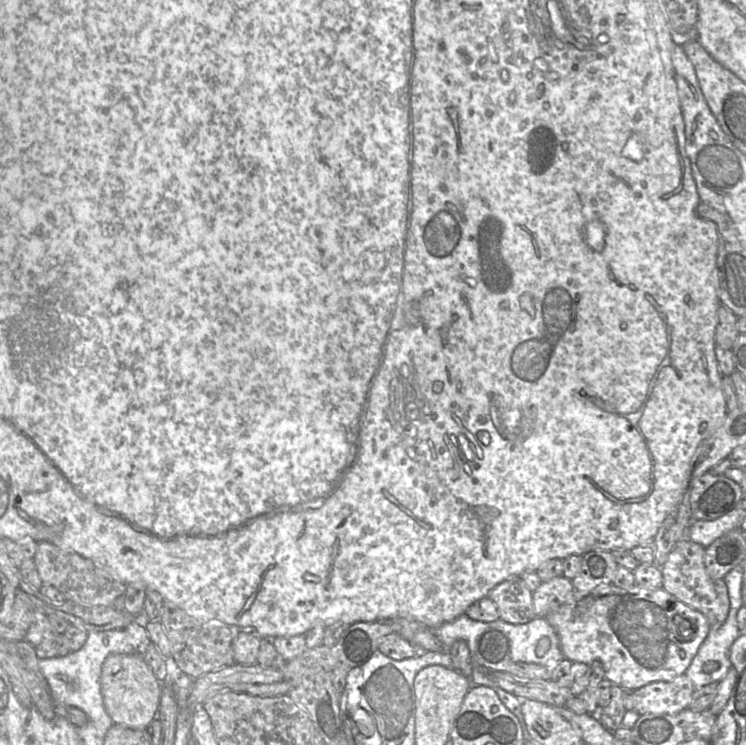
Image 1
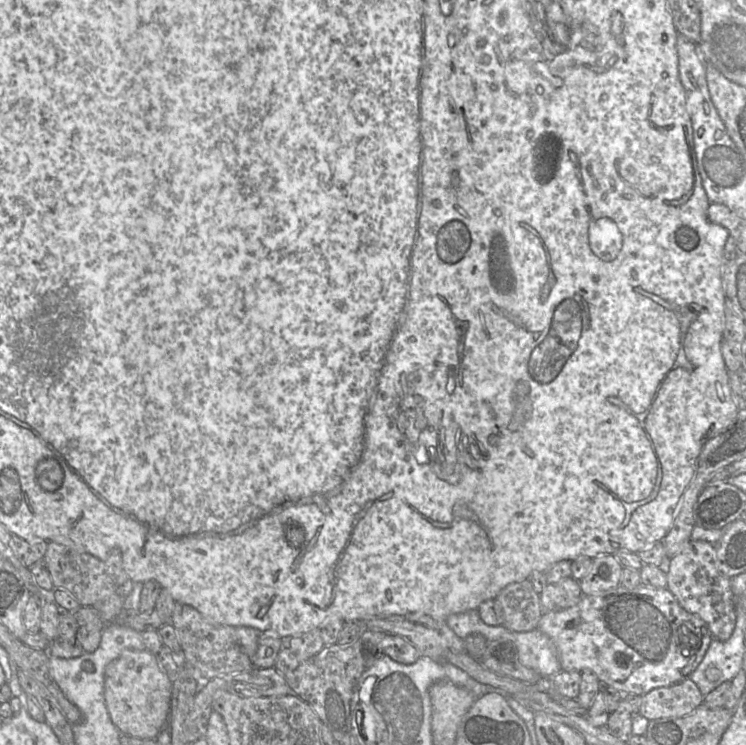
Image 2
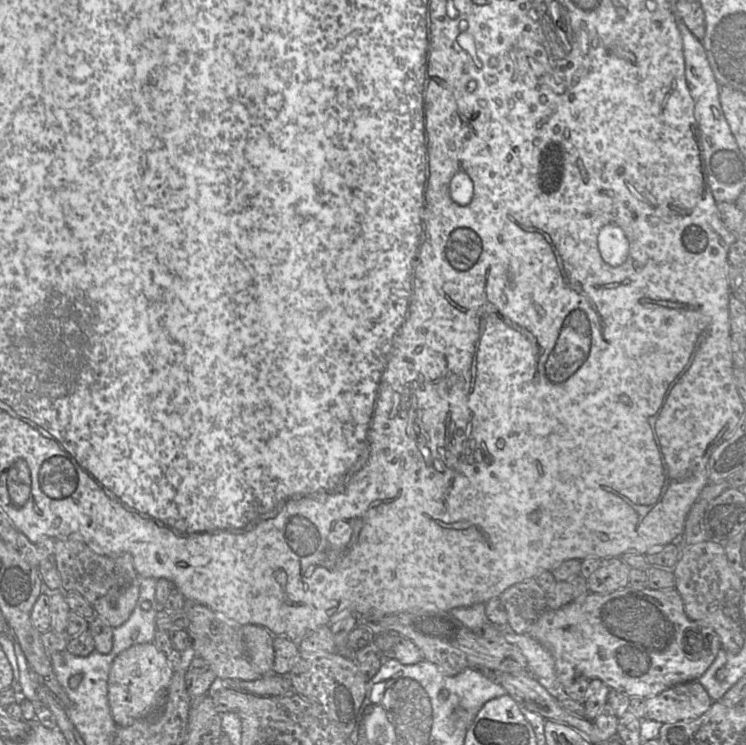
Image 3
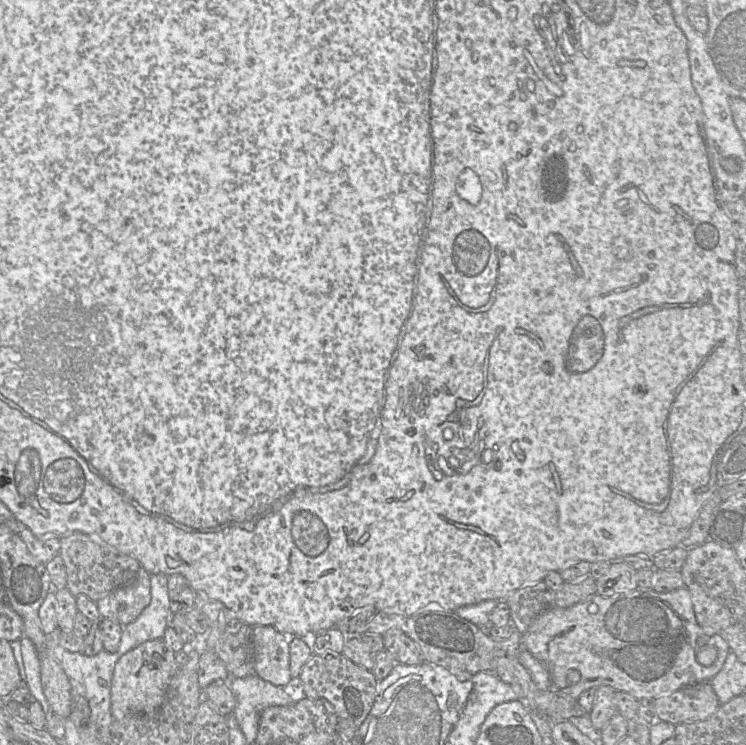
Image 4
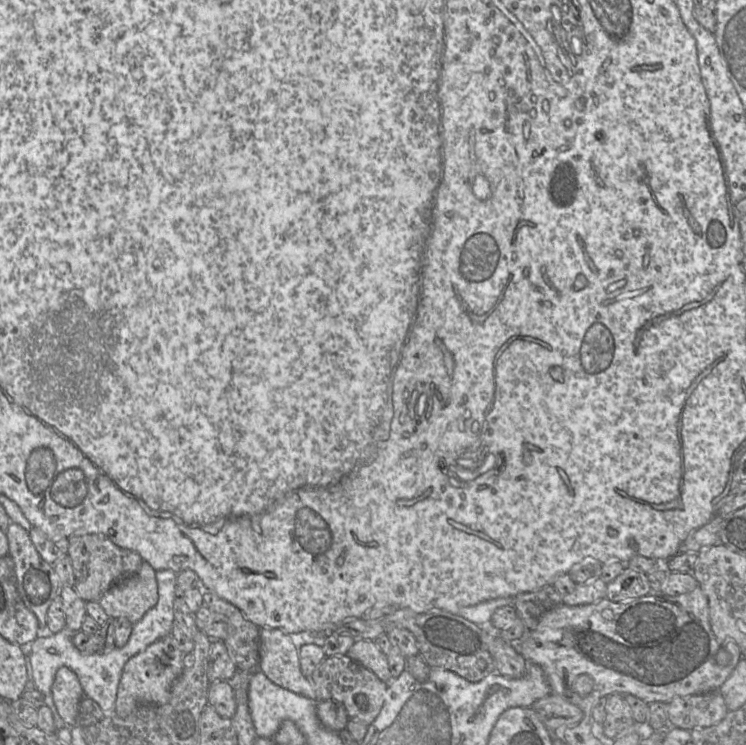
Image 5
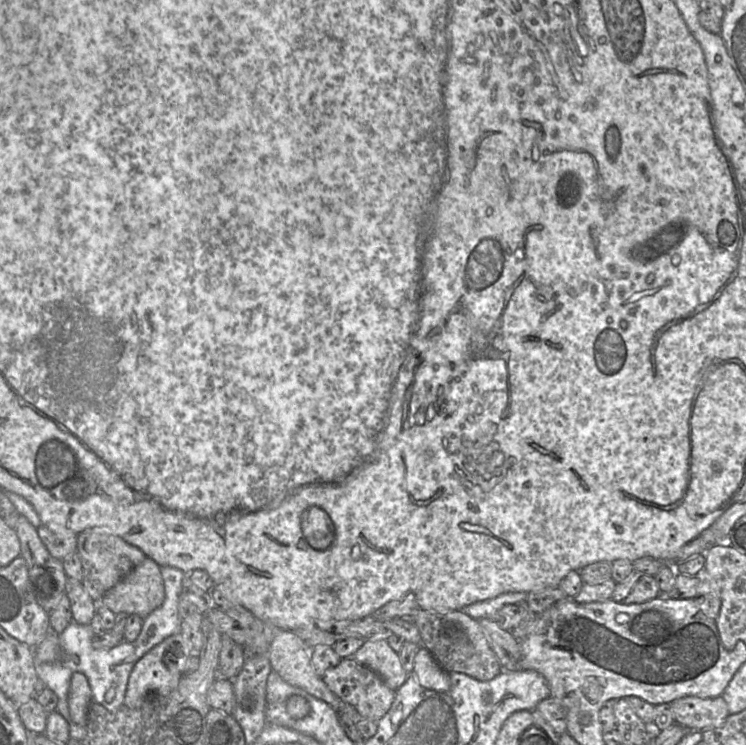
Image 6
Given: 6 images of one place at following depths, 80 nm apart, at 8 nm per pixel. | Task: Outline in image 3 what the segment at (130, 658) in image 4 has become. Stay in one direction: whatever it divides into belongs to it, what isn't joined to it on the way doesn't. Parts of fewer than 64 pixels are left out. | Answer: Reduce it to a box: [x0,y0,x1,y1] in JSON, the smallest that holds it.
[108,642,173,726]

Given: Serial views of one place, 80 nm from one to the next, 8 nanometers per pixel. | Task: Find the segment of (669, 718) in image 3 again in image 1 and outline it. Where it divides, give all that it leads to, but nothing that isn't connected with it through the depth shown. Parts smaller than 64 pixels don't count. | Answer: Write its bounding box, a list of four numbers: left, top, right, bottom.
[633,675,696,714]

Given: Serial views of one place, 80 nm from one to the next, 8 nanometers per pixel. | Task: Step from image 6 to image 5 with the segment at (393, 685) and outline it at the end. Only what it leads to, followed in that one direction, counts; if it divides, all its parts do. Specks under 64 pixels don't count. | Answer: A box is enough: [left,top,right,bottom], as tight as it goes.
[347,639,392,682]

